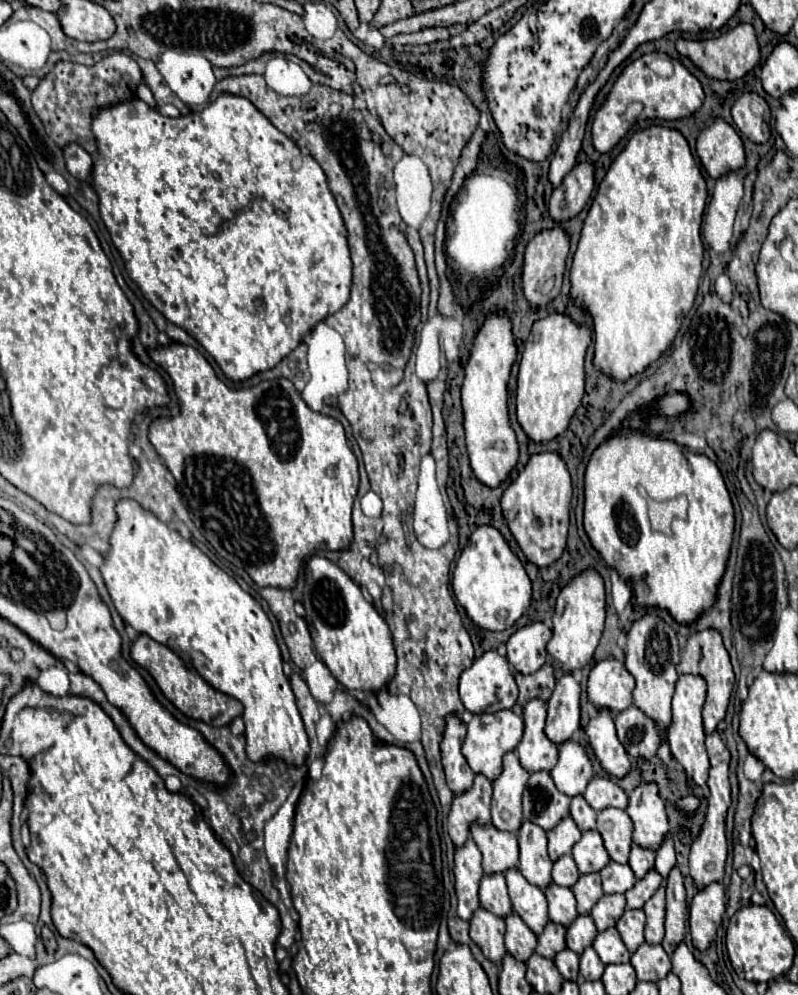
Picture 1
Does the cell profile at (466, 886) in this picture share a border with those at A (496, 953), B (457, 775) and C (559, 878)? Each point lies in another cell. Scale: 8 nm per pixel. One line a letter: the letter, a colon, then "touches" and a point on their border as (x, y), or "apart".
A: touches (474, 913)
B: apart
C: apart

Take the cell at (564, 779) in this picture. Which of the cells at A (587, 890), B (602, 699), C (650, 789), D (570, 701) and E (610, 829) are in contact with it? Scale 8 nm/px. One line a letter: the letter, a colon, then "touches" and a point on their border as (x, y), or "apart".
A: apart
B: apart
C: apart
D: touches (565, 740)
E: apart

